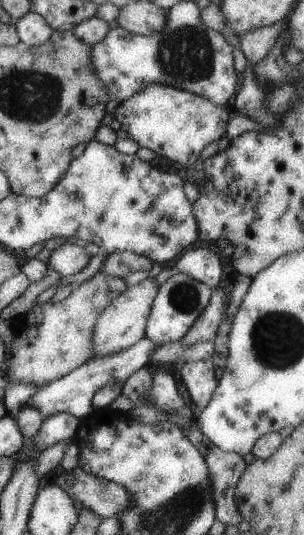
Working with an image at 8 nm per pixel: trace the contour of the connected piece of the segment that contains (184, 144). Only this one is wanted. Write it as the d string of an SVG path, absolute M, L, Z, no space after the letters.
M155 84L119 103L114 113L129 138L139 147L146 147L156 155L166 157L172 167L186 167L190 170L205 147L226 135L227 122L234 111L230 105L214 104L202 95Z

